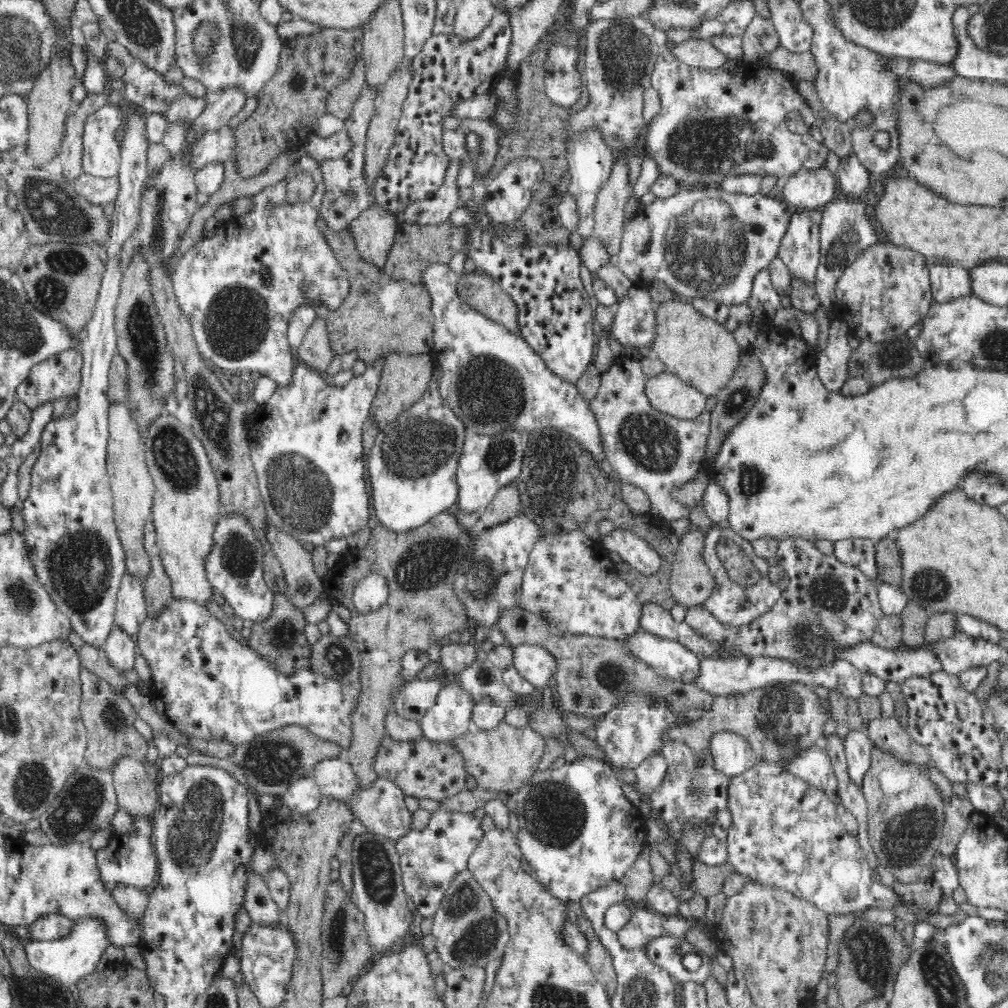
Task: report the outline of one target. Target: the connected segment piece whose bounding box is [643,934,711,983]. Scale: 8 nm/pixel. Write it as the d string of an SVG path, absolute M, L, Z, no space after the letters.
M660 936L650 940L643 946L645 955L658 966L668 971L670 976L674 976L680 982L696 981L703 983L710 976L710 957L706 953L700 952L702 958L698 970L688 970L684 967L682 959L688 952L696 951L694 945L686 939L676 938L676 936Z

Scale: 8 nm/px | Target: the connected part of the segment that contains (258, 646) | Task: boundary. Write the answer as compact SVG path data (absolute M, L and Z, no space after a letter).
M274 594L274 610L268 620L252 623L252 634L250 644L254 651L266 658L280 673L290 676L292 672L302 669L310 669L311 646L306 640L304 628L306 622L303 614L283 594Z

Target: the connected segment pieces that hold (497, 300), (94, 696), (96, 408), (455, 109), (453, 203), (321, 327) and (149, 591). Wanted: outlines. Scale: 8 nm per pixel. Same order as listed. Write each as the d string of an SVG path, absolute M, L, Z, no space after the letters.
M484 272L459 277L458 296L479 314L500 323L506 330L520 335L519 309L512 297Z
M81 667L81 682L83 691L81 714L87 731L86 765L112 771L118 760L130 758L144 760L150 741L142 737L134 728L134 721L138 718L134 705L84 667Z
M133 107L125 118L125 136L121 147L119 167L119 194L110 220L110 236L106 242L106 262L99 293L95 302L92 320L86 326L86 336L81 338L79 351L82 355L80 388L76 394L77 411L70 417L51 420L42 431L40 456L31 470L31 488L22 504L24 528L19 535L23 549L33 568L36 582L47 592L51 601L70 620L75 632L94 649L105 648L106 640L115 626L117 594L125 574L125 554L119 541L113 517L113 496L107 471L109 442L109 368L116 353L115 309L118 305L125 267L120 254L129 239L135 234L140 218L142 192L149 176L148 148L144 128L144 114Z
M495 92L475 94L471 97L458 98L448 110L448 114L456 118L478 118L490 120L495 113L498 102L502 100Z
M458 158L456 160L452 159L453 164L447 170L447 178L445 179L445 184L436 192L434 196L432 196L427 201L416 201L408 204L406 208L403 208L402 211L399 211L395 214L396 222L407 222L412 225L439 225L443 223L446 219L449 219L450 216L460 208L460 196L459 189L456 187L456 176L459 175L459 170L461 168Z
M317 318L312 322L302 344L294 353L296 359L302 360L321 373L324 372L338 353L329 337L328 321Z
M155 550L150 555L150 567L152 567L152 572L142 584L143 595L147 606L147 618L158 618L174 598L171 595L170 579L166 576Z

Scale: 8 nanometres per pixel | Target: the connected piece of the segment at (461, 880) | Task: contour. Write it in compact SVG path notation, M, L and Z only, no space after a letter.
M470 870L458 874L452 880L438 912L433 916L432 935L436 937L435 950L446 969L467 966L484 968L488 962L504 954L511 938L508 918L494 907L492 897L484 892L483 886Z

